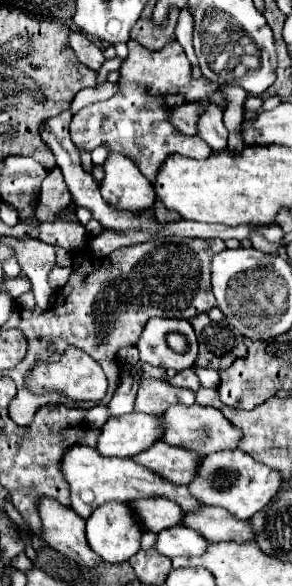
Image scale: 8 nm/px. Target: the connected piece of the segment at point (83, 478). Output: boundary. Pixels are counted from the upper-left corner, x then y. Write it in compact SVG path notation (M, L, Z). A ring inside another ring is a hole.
M74 446L70 448L70 452L64 454L62 460L62 474L66 476L68 484L70 484L70 498L72 498L72 510L88 520L90 514L96 510L96 506L102 506L104 502L110 500L118 500L118 502L134 502L134 500L142 500L142 498L170 498L174 502L178 502L182 506L182 510L186 512L196 512L200 510L204 504L194 498L188 490L188 486L176 486L168 480L164 480L162 476L158 476L154 470L136 464L134 460L126 460L126 458L108 458L102 456L98 450L90 448L90 446Z

